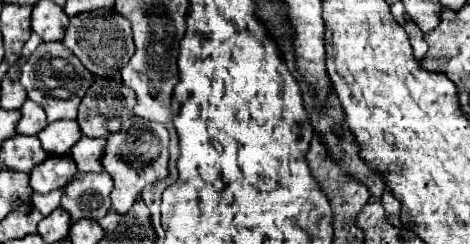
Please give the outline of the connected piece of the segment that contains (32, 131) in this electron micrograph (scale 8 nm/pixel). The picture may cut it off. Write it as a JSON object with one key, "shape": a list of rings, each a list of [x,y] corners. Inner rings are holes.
{"shape":[[[26,100],[26,102],[22,104],[22,108],[20,108],[20,112],[22,112],[22,118],[20,118],[18,126],[16,126],[18,134],[36,136],[40,130],[46,128],[46,124],[48,124],[48,122],[46,122],[46,114],[44,114],[44,110],[42,110],[36,102]]]}

